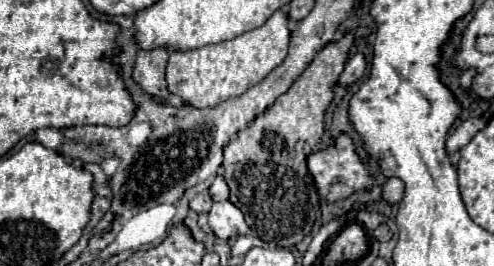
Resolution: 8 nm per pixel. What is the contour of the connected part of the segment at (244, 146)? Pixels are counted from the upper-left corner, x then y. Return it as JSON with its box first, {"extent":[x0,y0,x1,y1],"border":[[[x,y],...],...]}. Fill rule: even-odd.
{"extent":[222,34,352,248],"border":[[[348,34],[322,48],[290,90],[224,148],[222,166],[230,188],[230,202],[242,210],[246,224],[256,236],[270,246],[294,248],[320,220],[320,196],[308,172],[306,158],[322,142],[324,112],[334,98],[334,86],[344,70],[350,46],[352,36]],[[278,166],[290,170],[276,170]]]}

